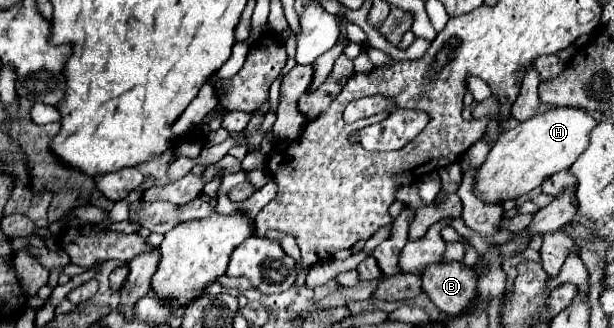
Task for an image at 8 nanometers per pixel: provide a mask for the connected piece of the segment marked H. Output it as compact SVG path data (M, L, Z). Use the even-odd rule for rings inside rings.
M557 107L519 123L511 131L501 131L485 163L479 165L475 173L475 195L483 203L505 203L533 191L547 177L567 169L571 161L575 161L585 151L589 131L595 127L595 123L597 121L583 109Z

